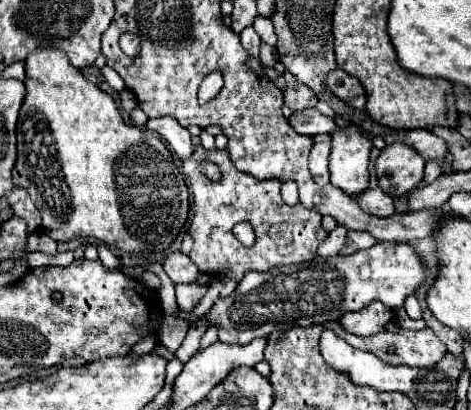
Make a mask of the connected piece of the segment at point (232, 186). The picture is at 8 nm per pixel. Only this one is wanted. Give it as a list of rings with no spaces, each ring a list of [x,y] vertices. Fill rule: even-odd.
[[[201,144],[193,148],[191,158],[183,160],[183,172],[189,178],[189,188],[195,198],[193,218],[189,224],[189,234],[195,244],[191,248],[189,258],[199,268],[199,272],[211,274],[215,278],[233,278],[239,282],[243,274],[249,270],[263,272],[271,266],[301,264],[317,256],[317,244],[327,236],[327,232],[321,226],[321,214],[301,204],[287,206],[281,197],[280,179],[259,182],[253,176],[239,172],[233,166],[227,150],[205,150]],[[203,160],[215,162],[221,168],[221,182],[209,182],[199,172],[197,166]],[[241,220],[251,222],[257,234],[257,242],[251,248],[243,248],[231,232],[233,226]]]

